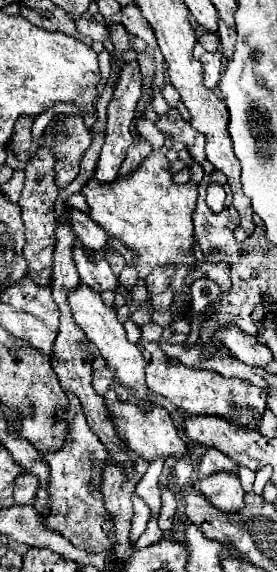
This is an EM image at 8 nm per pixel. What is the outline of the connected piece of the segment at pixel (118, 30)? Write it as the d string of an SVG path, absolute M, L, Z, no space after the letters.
M122 24L110 26L110 34L112 34L112 42L114 42L114 46L116 46L116 60L118 60L120 64L124 64L124 62L122 62L122 52L128 50L128 44L130 44L128 36L130 36L130 34L126 32L126 28L124 28Z

